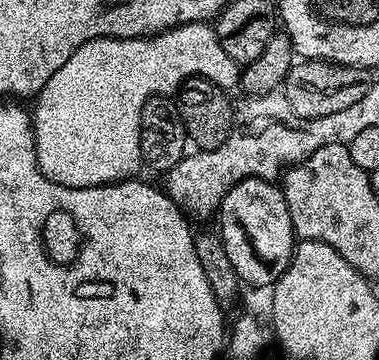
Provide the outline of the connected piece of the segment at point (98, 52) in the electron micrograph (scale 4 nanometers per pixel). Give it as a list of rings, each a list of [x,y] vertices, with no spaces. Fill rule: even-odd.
[[[209,23],[200,24],[181,24],[178,28],[170,28],[166,32],[160,32],[157,36],[140,36],[137,40],[132,38],[112,38],[110,36],[100,36],[96,40],[89,40],[84,46],[80,46],[52,78],[43,86],[42,91],[38,93],[33,101],[32,107],[32,131],[34,133],[34,150],[38,168],[48,179],[56,182],[60,186],[69,188],[99,188],[101,184],[115,184],[117,180],[132,180],[139,175],[138,171],[143,171],[144,165],[140,158],[140,118],[142,117],[142,107],[151,103],[152,98],[166,98],[166,95],[177,93],[187,80],[193,79],[207,80],[212,82],[216,87],[223,90],[237,89],[240,84],[240,65],[235,60],[228,58],[224,54],[224,46],[220,46],[220,38],[216,38],[213,27]]]

